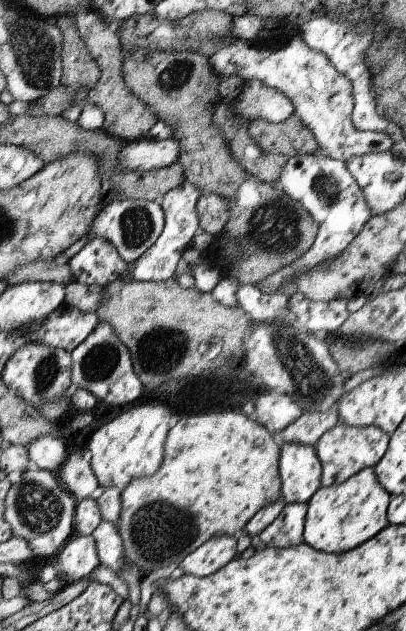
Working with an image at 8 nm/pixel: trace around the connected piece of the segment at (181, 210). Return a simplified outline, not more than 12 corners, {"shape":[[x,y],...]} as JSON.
{"shape":[[188,180],[159,203],[165,225],[125,280],[174,277],[200,231],[202,192]]}

